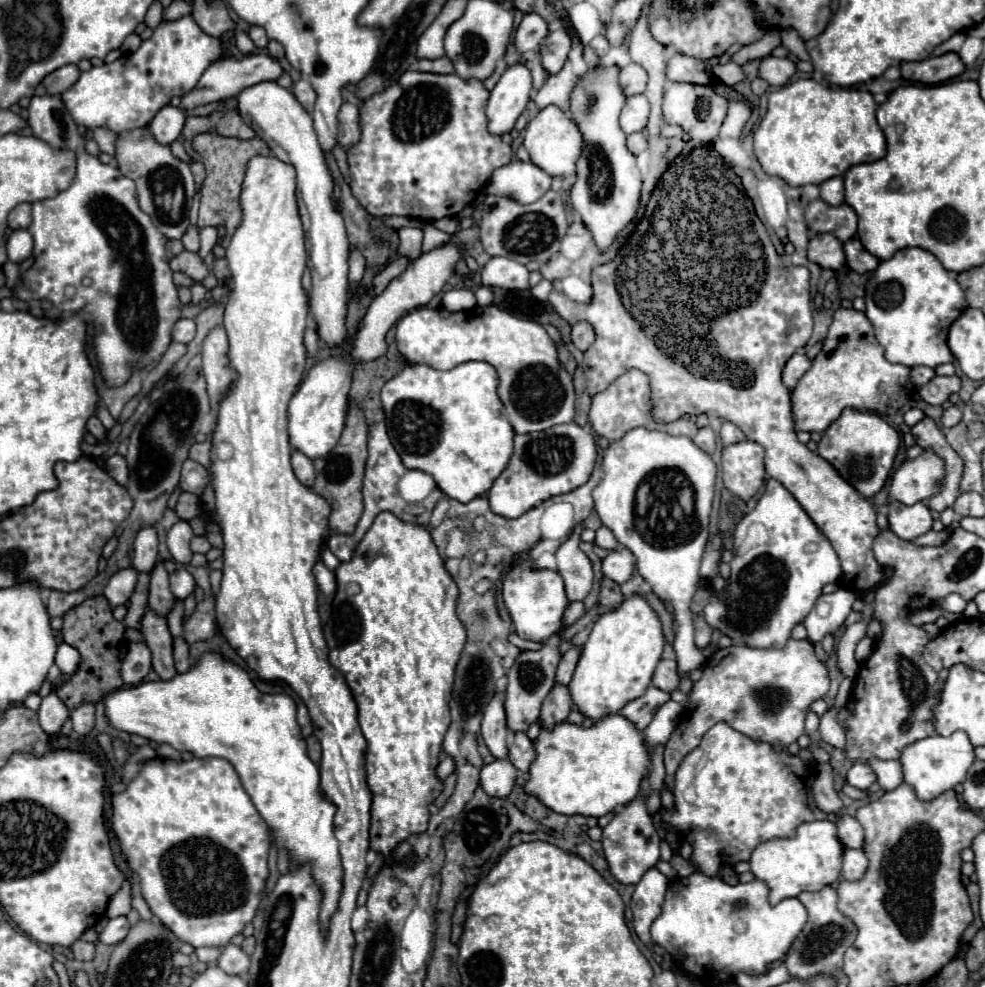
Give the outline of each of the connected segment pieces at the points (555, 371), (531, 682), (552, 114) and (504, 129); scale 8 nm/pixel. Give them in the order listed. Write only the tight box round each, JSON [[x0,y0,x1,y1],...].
[[396,305,574,433],[506,641,562,731],[524,105,582,177],[486,65,532,135]]

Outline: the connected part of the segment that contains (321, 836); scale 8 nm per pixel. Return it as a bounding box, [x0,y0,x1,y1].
[102,653,342,929]

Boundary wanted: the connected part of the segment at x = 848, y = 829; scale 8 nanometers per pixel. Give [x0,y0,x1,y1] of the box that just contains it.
[836,813,864,849]

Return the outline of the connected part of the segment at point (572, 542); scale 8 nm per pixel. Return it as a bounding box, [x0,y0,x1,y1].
[556,525,594,603]

